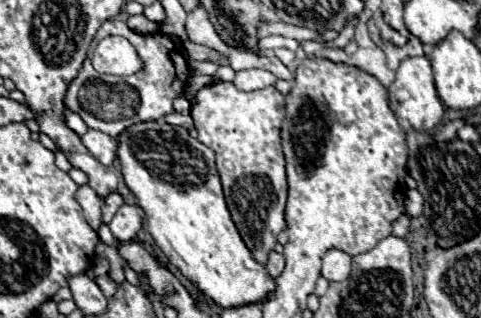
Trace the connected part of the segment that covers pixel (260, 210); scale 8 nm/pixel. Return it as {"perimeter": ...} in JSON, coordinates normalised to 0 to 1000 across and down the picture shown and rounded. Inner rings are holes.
{"perimeter":[[[443,258],[397,314],[397,365],[414,415],[410,440],[447,478],[451,541],[484,698],[526,811],[551,830],[580,730],[597,717],[597,553],[580,428],[593,377],[593,308],[568,270],[501,289],[480,258]]]}

